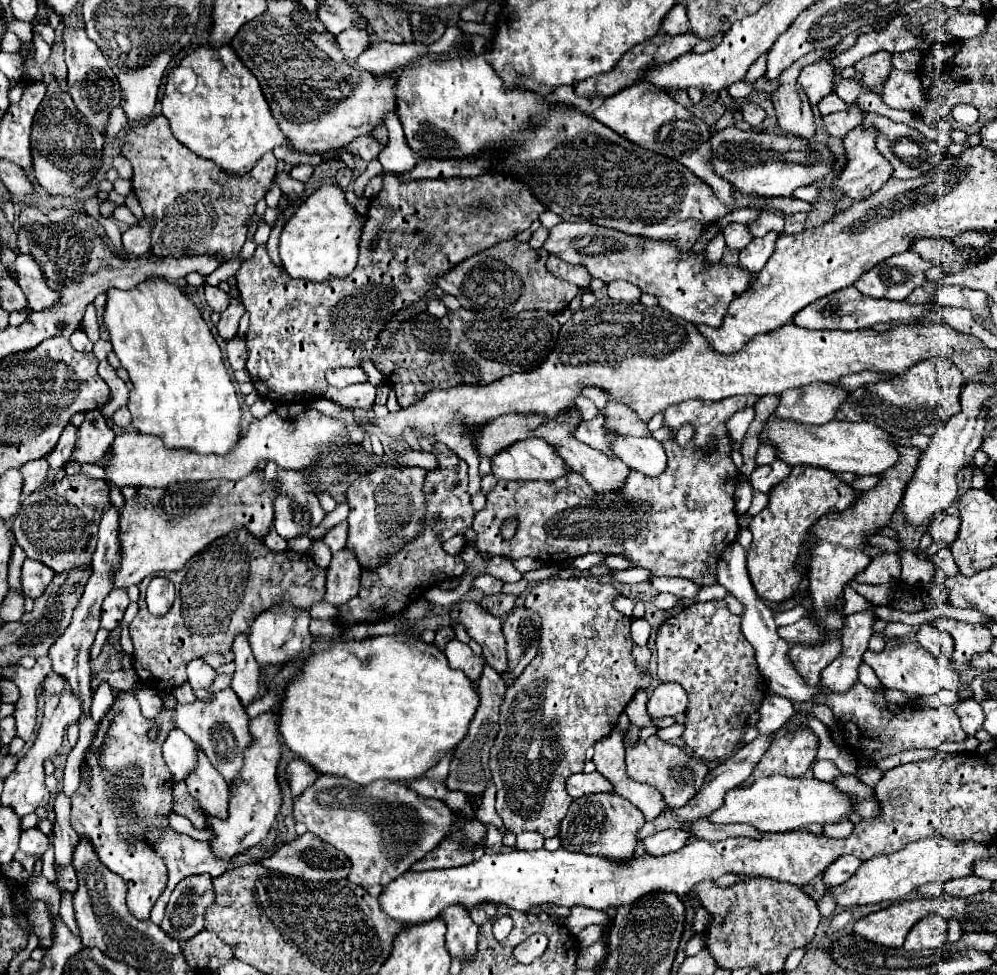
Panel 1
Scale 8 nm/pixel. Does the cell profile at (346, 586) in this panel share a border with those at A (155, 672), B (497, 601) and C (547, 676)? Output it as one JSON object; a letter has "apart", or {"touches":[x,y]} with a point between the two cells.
{"A":{"touches":[324,584]},"B":"apart","C":"apart"}

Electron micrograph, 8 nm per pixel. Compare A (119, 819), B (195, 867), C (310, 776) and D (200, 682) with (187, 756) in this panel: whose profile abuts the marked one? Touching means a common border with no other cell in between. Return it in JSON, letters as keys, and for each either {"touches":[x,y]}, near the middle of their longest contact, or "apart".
{"A":{"touches":[163,755]},"B":"apart","C":"apart","D":"apart"}

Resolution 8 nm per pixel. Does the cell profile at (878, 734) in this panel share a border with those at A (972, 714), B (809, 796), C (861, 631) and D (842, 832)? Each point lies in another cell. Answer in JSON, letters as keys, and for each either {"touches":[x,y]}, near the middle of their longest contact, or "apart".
{"A":{"touches":[959,721]},"B":"apart","C":{"touches":[840,693]},"D":"apart"}

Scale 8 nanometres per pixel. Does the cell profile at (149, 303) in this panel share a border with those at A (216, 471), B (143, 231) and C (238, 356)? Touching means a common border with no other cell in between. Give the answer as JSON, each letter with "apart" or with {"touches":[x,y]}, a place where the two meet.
{"A":{"touches":[186,448]},"B":"apart","C":{"touches":[225,359]}}

